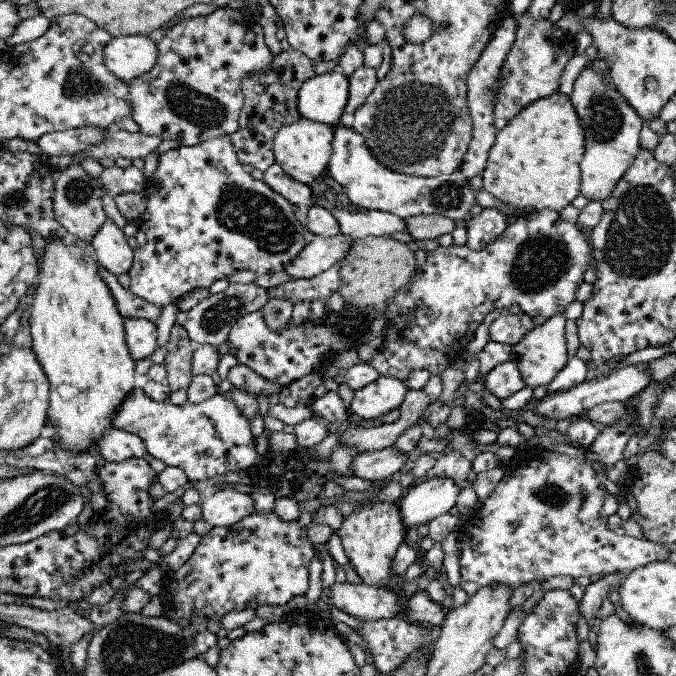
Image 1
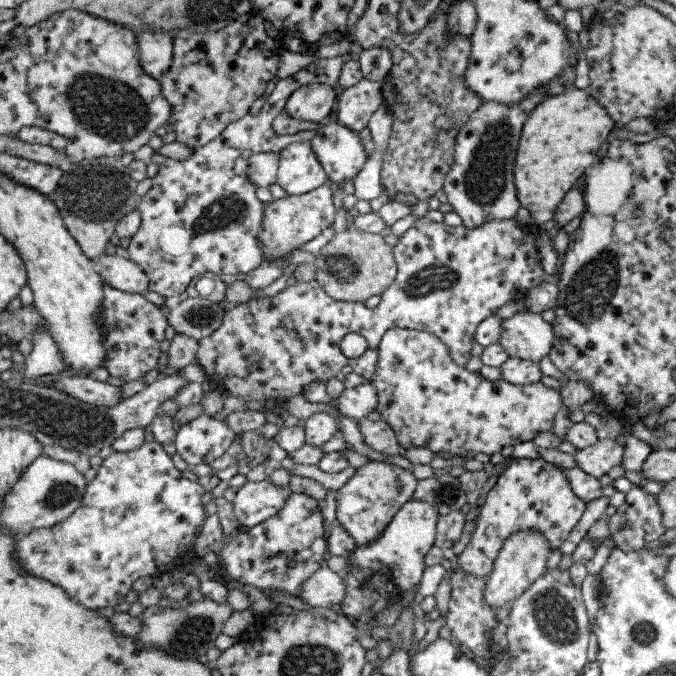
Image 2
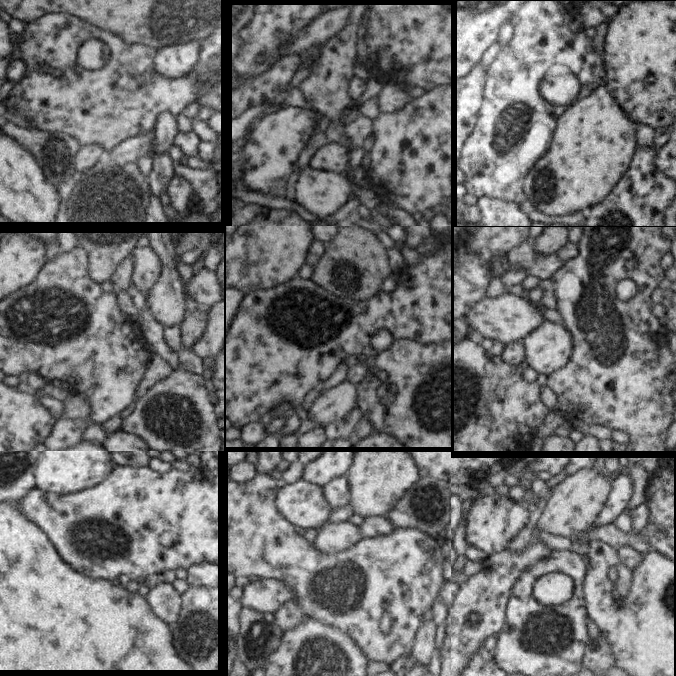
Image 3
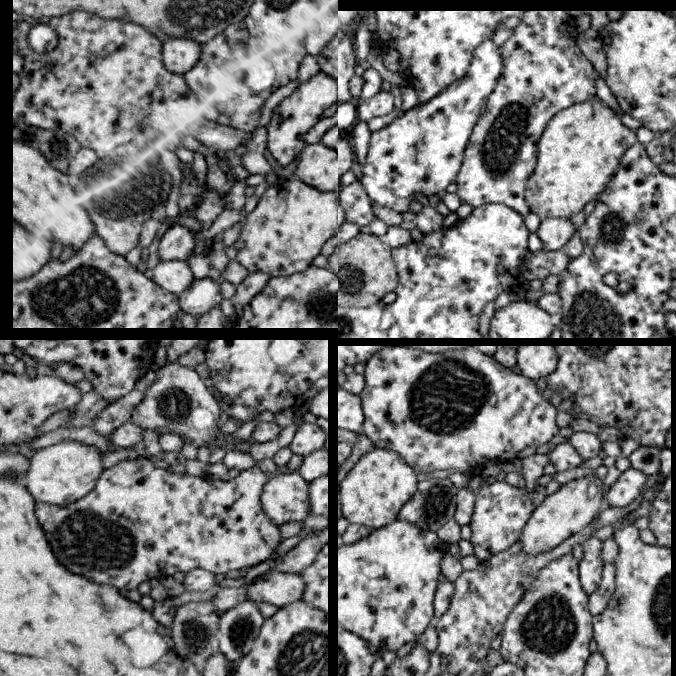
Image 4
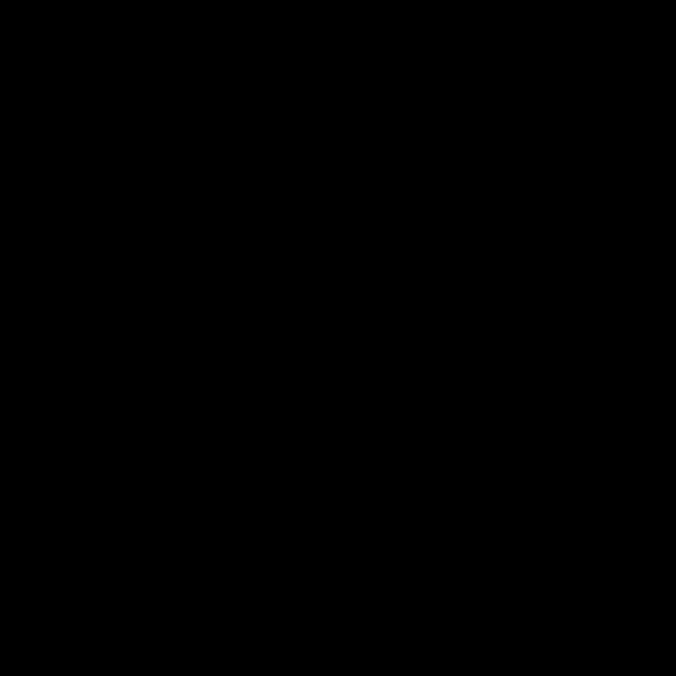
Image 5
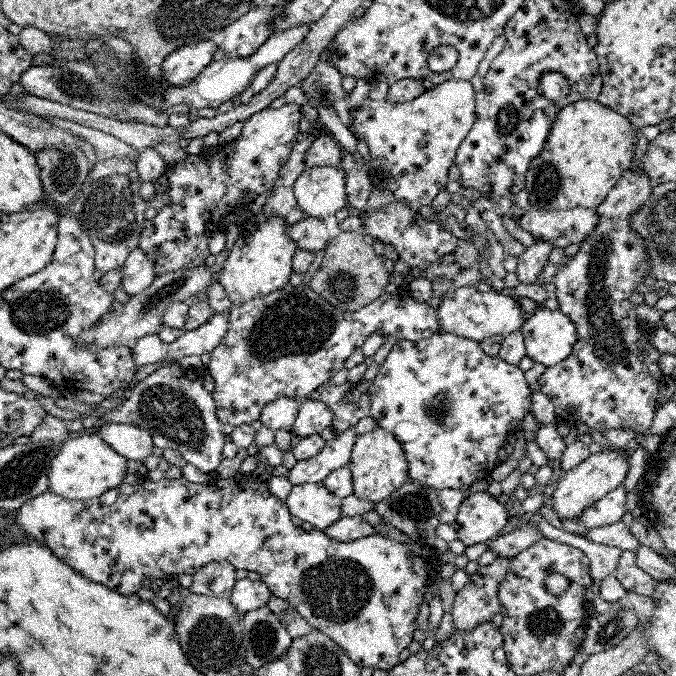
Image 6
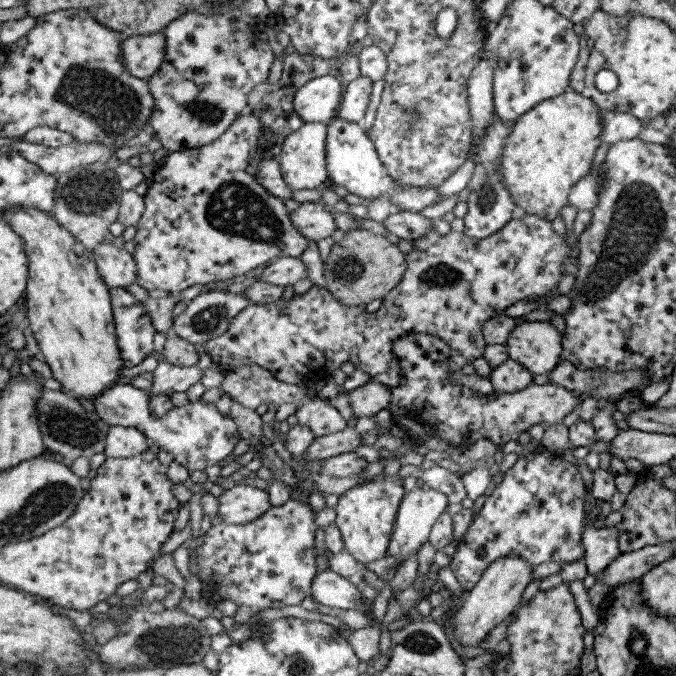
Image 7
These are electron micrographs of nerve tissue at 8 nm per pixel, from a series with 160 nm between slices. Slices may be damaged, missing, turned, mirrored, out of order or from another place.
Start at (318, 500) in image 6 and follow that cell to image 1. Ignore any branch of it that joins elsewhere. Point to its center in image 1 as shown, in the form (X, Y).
(230, 506)

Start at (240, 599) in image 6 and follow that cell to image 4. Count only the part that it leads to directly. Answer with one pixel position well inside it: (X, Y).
(277, 588)

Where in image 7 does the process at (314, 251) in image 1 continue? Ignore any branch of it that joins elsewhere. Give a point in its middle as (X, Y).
(283, 271)

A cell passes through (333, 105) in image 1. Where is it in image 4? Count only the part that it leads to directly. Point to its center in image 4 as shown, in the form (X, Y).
(304, 107)

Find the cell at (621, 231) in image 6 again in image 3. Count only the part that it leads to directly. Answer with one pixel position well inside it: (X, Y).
(620, 375)

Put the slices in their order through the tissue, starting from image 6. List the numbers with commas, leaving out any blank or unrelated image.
6, 3, 4, 2, 7, 1

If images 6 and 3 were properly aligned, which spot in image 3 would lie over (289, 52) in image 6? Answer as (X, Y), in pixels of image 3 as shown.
(295, 56)

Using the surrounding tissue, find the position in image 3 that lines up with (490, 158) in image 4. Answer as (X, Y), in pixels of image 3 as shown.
(491, 153)

